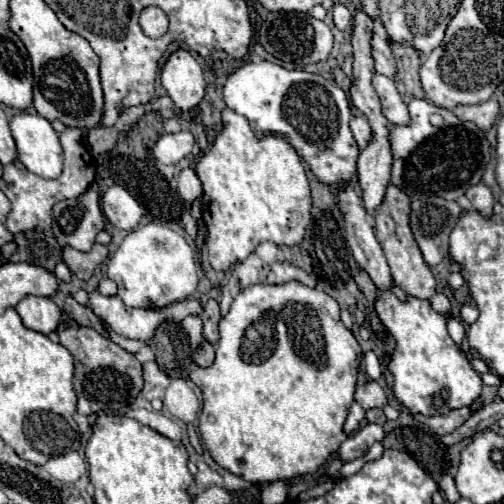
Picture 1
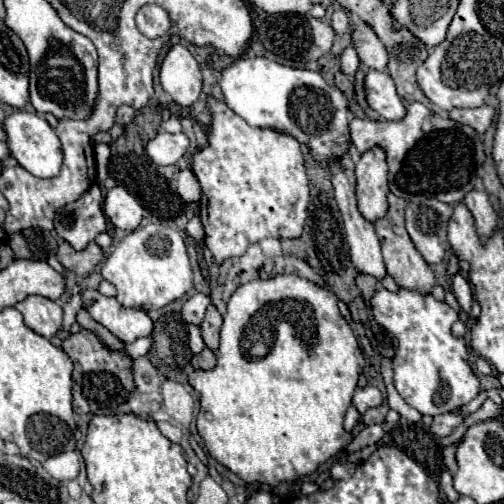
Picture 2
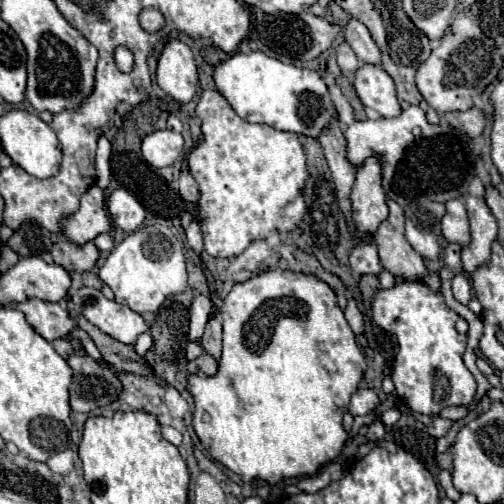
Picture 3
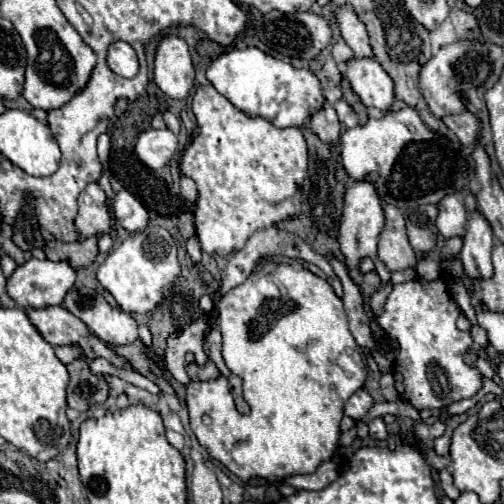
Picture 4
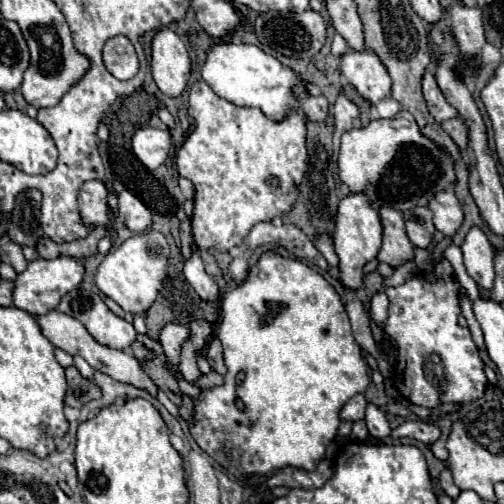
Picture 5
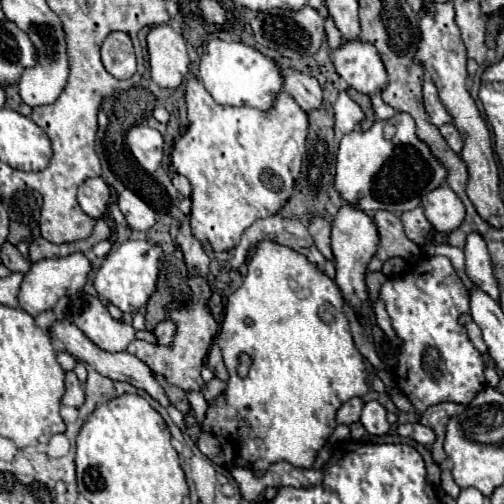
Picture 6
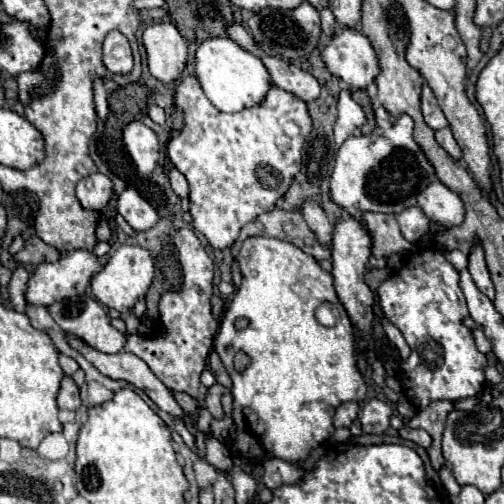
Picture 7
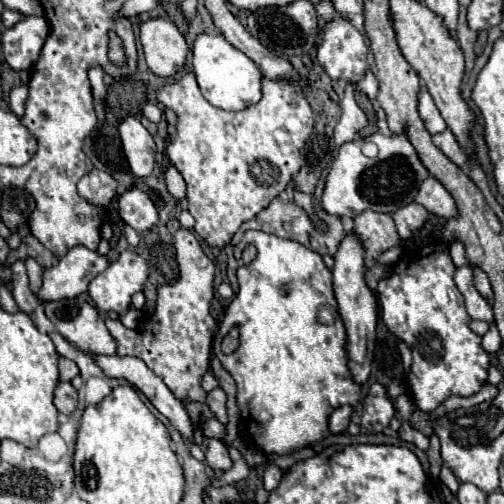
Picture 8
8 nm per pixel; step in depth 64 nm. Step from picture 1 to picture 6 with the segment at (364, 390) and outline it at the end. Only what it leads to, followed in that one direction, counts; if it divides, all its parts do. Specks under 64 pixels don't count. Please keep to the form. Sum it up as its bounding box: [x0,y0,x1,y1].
[336,398,364,426]

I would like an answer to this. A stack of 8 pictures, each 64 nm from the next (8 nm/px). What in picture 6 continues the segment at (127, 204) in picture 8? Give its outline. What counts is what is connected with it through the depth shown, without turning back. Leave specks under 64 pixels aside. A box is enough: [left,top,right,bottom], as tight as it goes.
[118,190,156,232]

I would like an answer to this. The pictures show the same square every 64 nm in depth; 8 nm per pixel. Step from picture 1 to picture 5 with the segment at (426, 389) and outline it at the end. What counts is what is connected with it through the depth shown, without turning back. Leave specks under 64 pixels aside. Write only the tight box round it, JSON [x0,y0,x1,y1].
[384,260,488,408]

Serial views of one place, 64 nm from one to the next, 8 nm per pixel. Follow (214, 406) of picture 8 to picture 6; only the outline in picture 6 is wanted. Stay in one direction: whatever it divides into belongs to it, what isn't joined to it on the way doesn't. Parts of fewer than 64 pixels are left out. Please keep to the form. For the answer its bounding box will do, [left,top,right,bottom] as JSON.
[202,378,226,402]

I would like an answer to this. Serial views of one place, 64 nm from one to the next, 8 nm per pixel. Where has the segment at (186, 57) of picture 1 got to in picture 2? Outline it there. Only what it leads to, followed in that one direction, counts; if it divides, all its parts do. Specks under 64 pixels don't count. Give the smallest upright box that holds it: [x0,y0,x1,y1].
[160,46,202,106]

